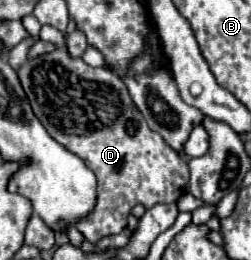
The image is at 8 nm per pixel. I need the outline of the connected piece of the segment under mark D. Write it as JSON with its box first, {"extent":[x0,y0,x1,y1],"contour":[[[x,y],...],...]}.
{"extent":[17,43,189,243],"contour":[[[59,43],[53,53],[39,55],[39,57],[29,57],[21,69],[17,71],[21,85],[27,93],[27,99],[37,115],[37,119],[43,123],[47,133],[61,143],[65,149],[75,153],[85,161],[85,165],[95,173],[97,177],[97,203],[93,211],[75,223],[75,227],[81,231],[81,235],[97,243],[105,235],[121,233],[127,227],[127,215],[129,211],[141,203],[147,209],[157,205],[157,203],[175,203],[183,189],[187,187],[189,181],[189,167],[187,167],[187,157],[181,157],[175,153],[159,133],[151,131],[131,101],[127,93],[127,85],[123,79],[107,69],[95,69],[87,65],[81,57],[71,57],[67,53],[65,43]]]}

